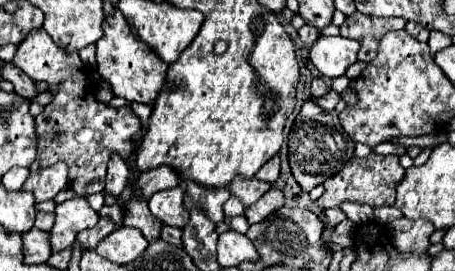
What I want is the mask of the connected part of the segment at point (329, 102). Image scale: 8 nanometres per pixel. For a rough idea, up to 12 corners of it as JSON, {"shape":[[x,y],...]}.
{"shape":[[329,90],[327,94],[313,98],[317,106],[327,112],[333,110],[341,94]]}

